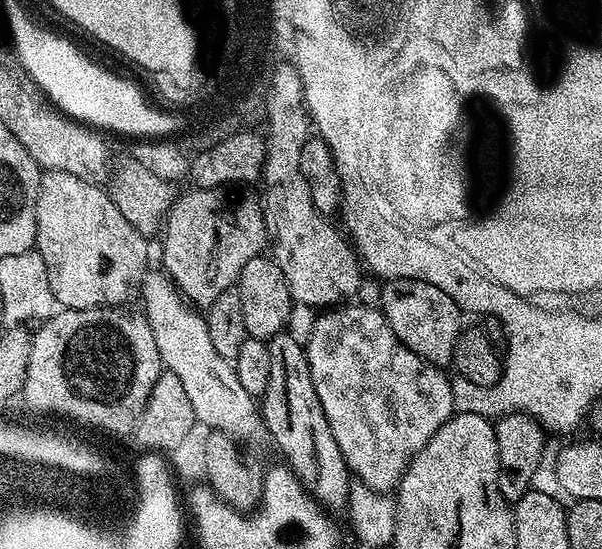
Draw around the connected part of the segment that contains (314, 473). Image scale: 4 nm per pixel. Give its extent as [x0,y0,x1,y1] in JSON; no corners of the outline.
[259,332,351,511]

